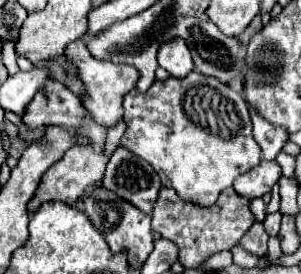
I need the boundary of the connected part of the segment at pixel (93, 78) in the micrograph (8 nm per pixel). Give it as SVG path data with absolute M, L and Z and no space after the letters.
M78 38L78 42L70 42L70 46L66 46L64 56L70 58L70 62L74 62L78 70L78 80L84 84L84 96L80 100L86 106L86 114L104 128L116 126L124 114L122 106L124 96L136 87L139 78L138 71L133 66L112 64L112 62L102 62L102 60L92 58L82 38Z

